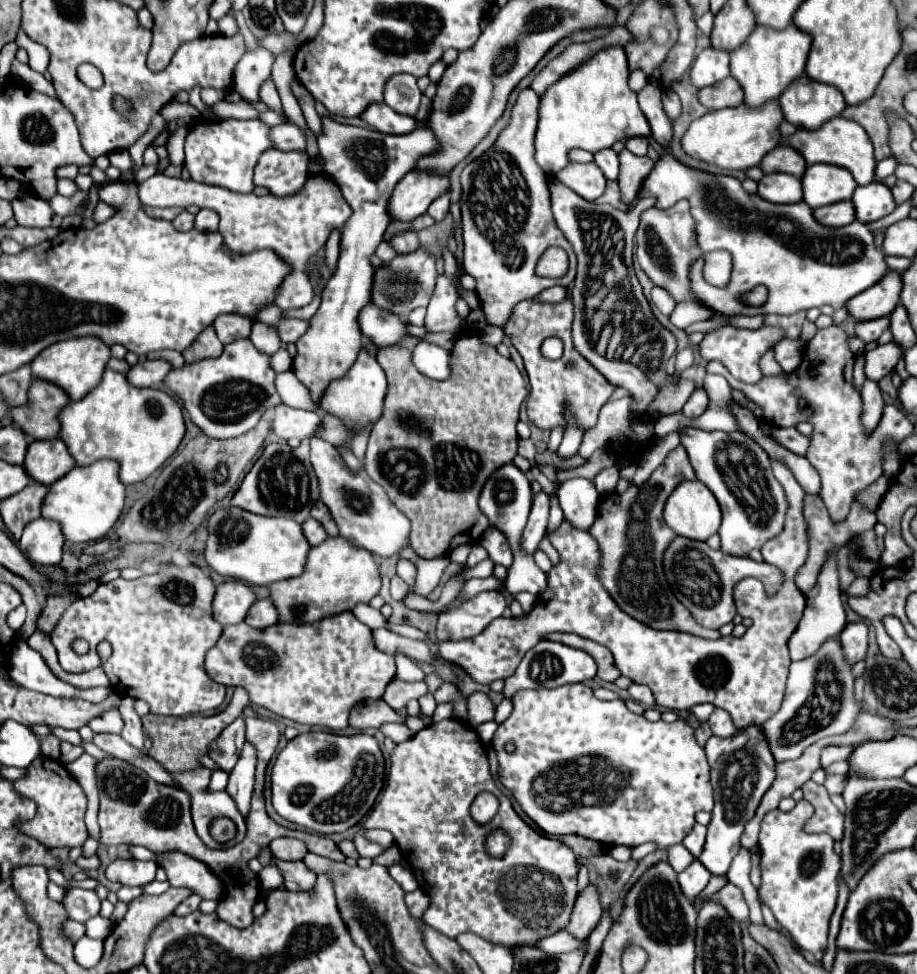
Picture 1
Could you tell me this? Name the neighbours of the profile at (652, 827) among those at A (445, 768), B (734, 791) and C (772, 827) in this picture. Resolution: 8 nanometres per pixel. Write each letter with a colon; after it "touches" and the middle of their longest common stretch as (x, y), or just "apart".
A: touches (549, 835)
B: touches (709, 778)
C: apart

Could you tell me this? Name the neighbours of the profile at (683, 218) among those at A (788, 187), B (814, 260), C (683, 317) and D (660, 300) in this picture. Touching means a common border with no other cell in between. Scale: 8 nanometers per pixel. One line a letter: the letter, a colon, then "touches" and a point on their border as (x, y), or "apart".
A: apart
B: touches (690, 215)
C: touches (694, 303)
D: touches (666, 291)

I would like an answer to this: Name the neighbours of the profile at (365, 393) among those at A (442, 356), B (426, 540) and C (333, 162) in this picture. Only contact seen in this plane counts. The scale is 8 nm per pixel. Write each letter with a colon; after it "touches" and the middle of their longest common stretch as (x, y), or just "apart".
A: apart
B: touches (386, 388)
C: touches (339, 377)

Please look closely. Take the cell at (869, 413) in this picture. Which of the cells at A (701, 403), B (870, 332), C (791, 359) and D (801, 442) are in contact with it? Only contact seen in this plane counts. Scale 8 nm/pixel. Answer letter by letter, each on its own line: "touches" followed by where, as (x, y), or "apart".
A: apart
B: apart
C: apart
D: apart

